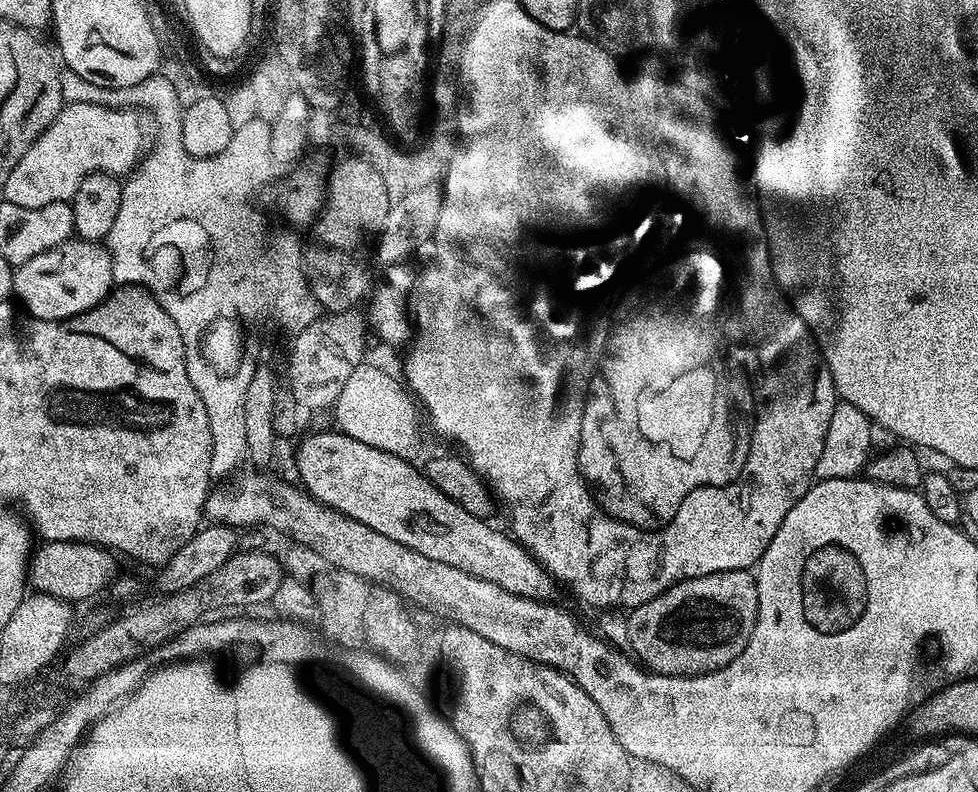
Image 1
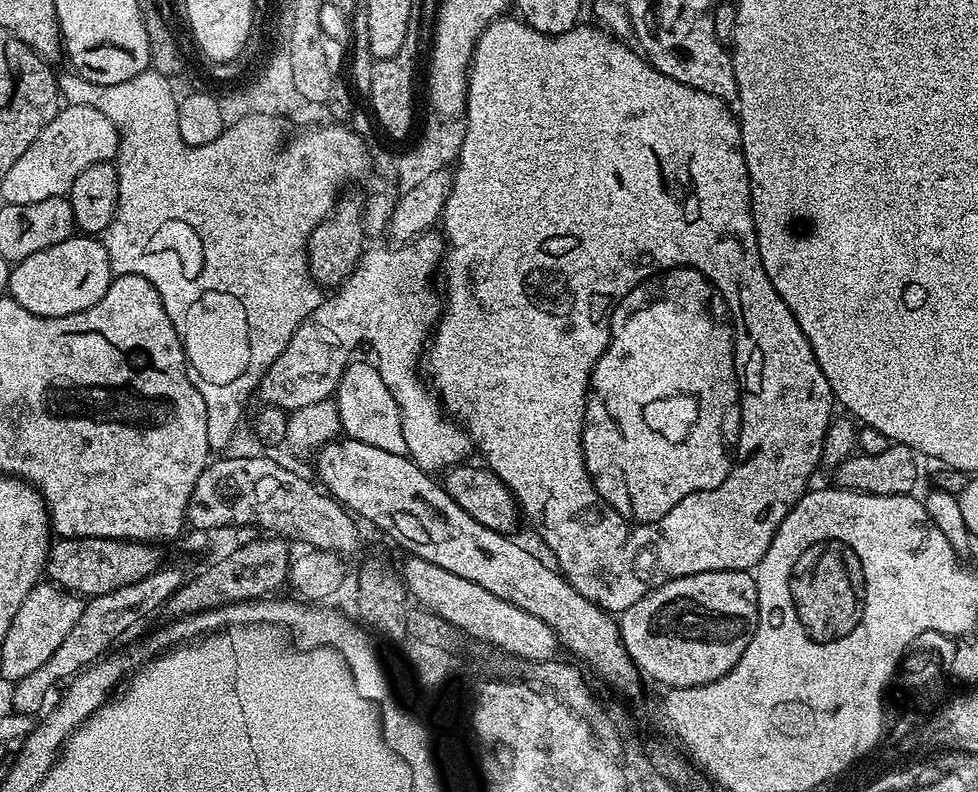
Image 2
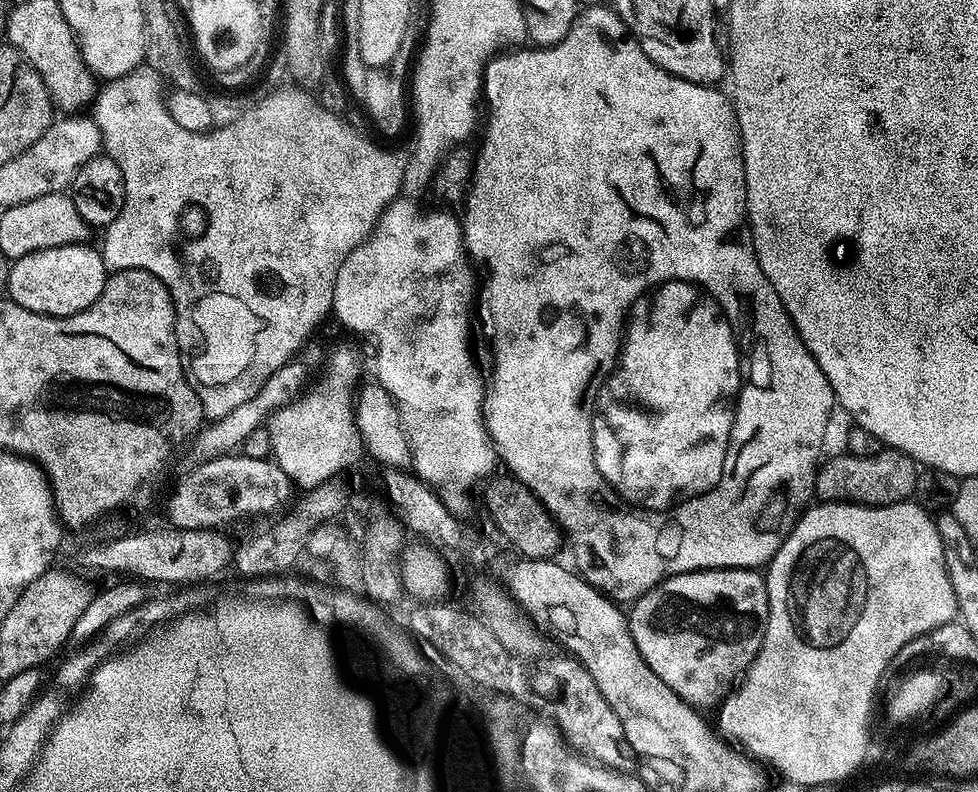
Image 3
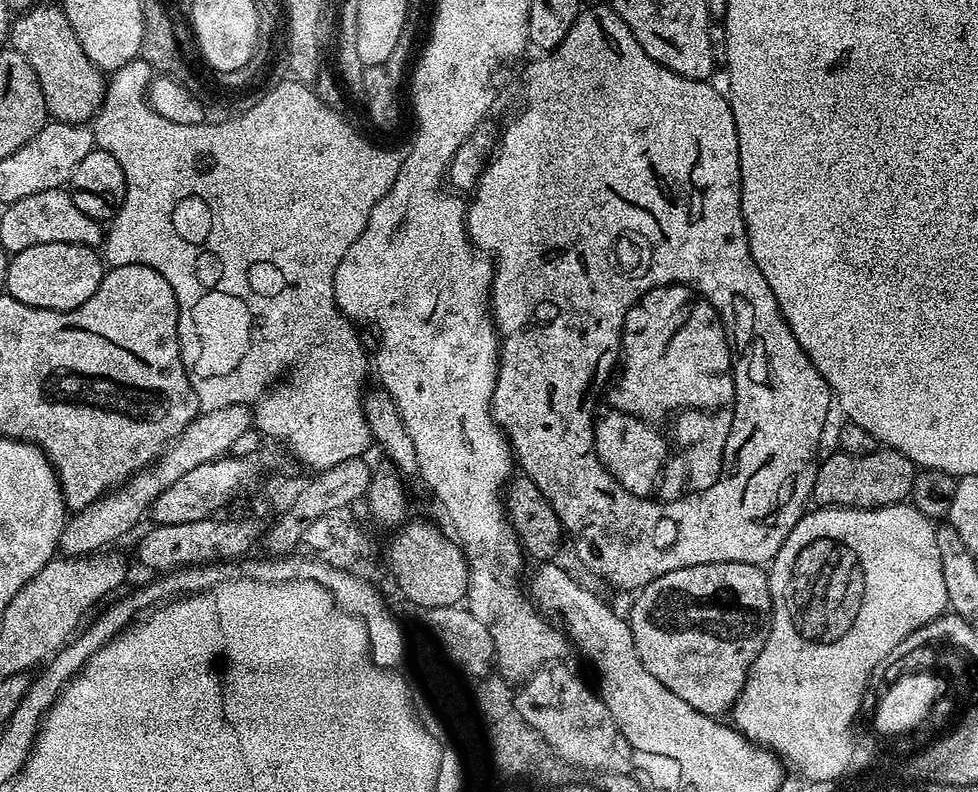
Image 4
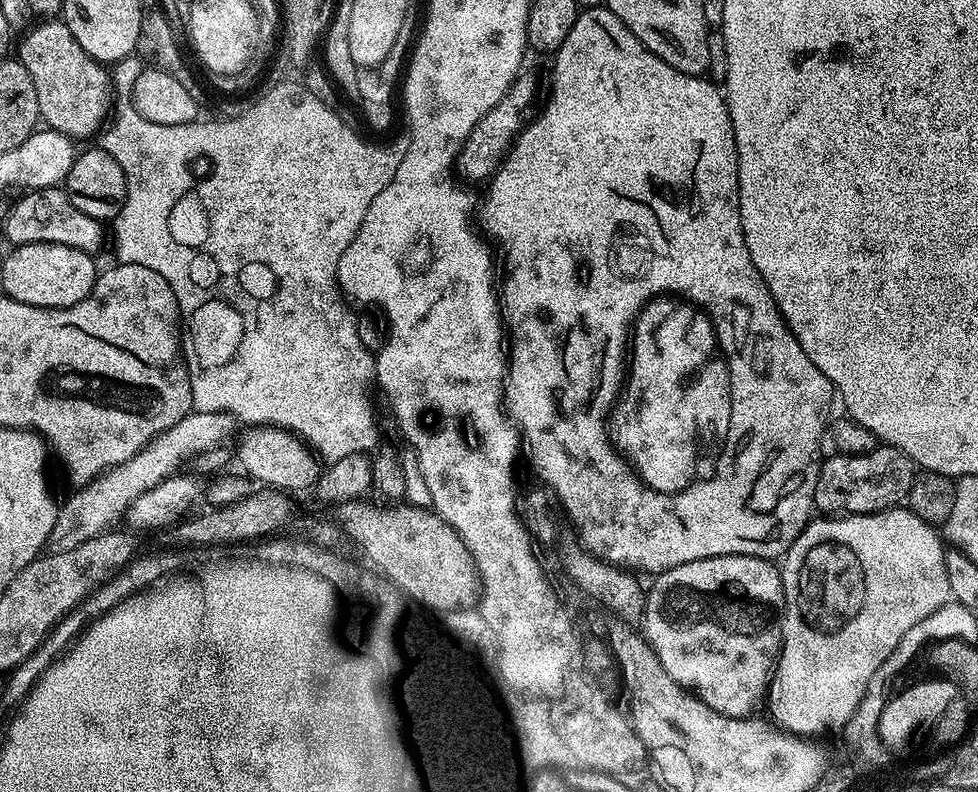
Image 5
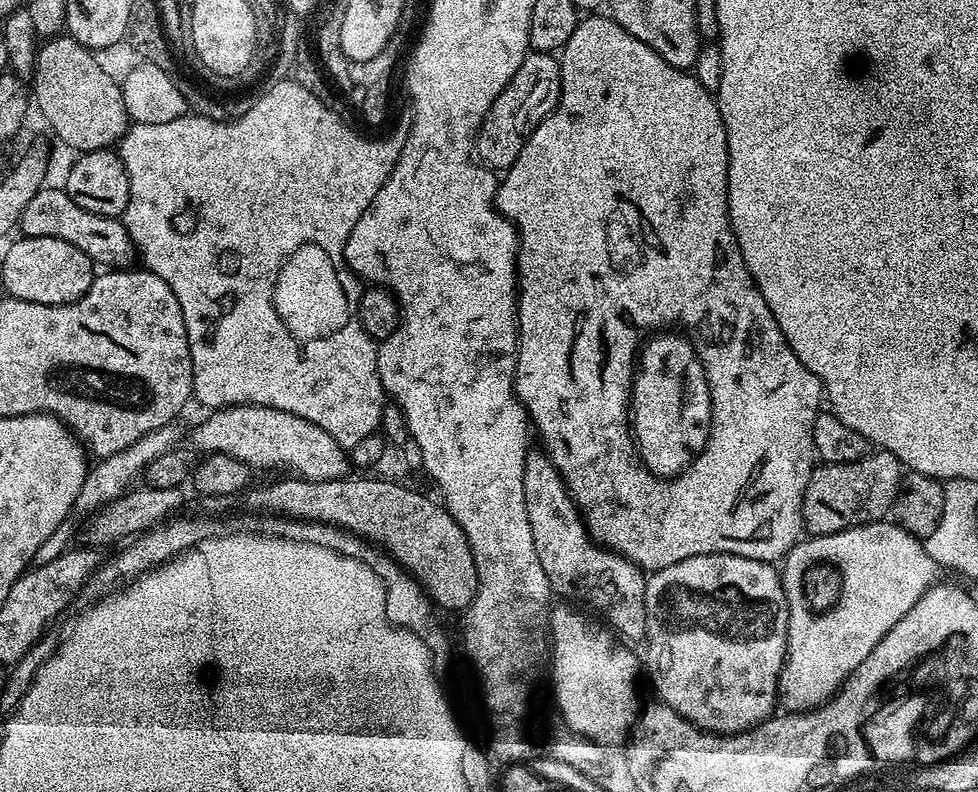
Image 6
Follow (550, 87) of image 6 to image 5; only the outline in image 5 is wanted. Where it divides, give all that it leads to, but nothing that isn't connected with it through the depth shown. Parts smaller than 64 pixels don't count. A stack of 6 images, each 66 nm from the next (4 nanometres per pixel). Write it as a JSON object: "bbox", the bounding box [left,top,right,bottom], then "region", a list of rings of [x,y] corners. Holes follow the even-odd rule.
{"bbox":[456,70,540,182],"region":[[[528,70],[521,71],[514,83],[508,87],[503,98],[480,119],[478,126],[474,126],[470,138],[466,138],[460,156],[456,159],[456,168],[465,181],[481,180],[484,182],[495,174],[496,169],[507,156],[508,149],[515,144],[517,136],[528,127],[533,119],[537,111],[536,95],[539,92],[540,84],[536,81],[535,74]]]}

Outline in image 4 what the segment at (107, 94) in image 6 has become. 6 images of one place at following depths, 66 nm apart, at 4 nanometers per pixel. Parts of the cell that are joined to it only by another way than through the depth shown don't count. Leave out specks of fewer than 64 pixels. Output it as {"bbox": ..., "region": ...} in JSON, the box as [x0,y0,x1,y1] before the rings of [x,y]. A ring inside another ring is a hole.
{"bbox":[10,4,106,125],"region":[[[40,4],[19,13],[10,24],[10,44],[30,62],[42,86],[49,117],[61,124],[87,125],[100,110],[104,100],[106,76],[82,50],[63,7]]]}

